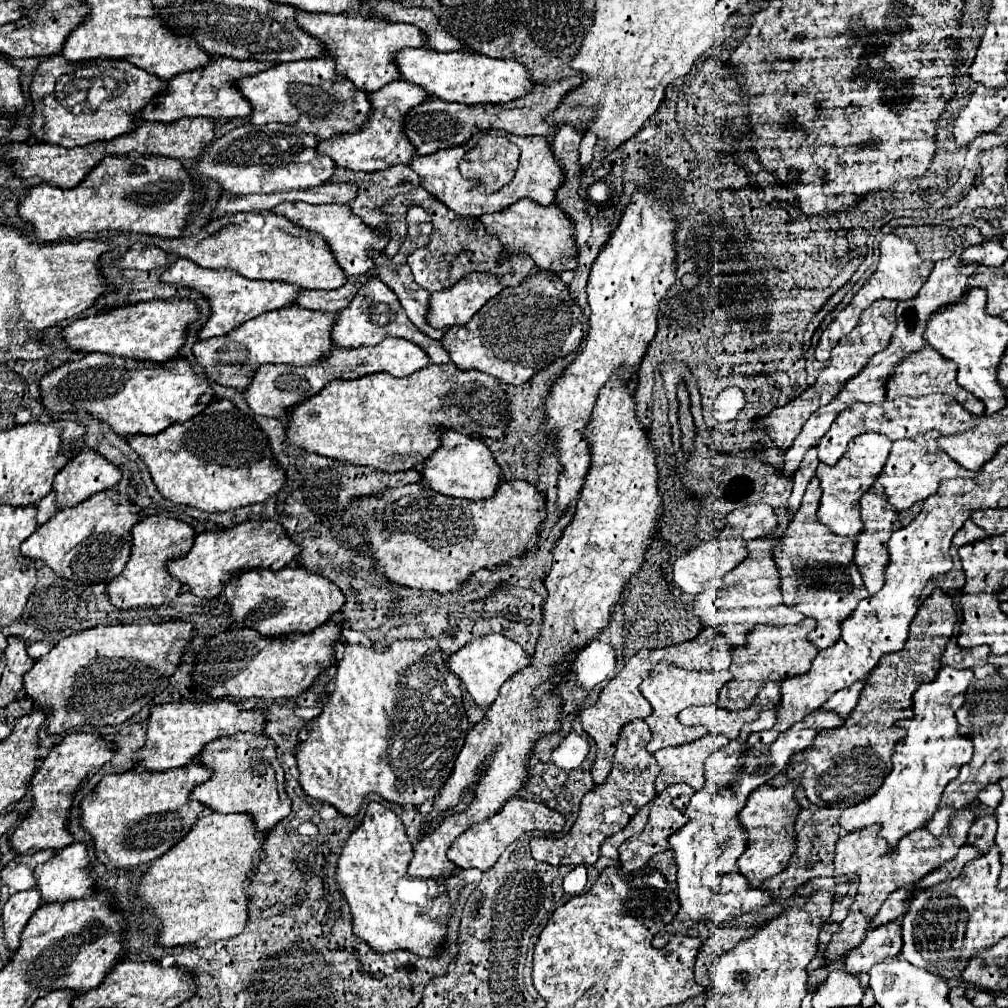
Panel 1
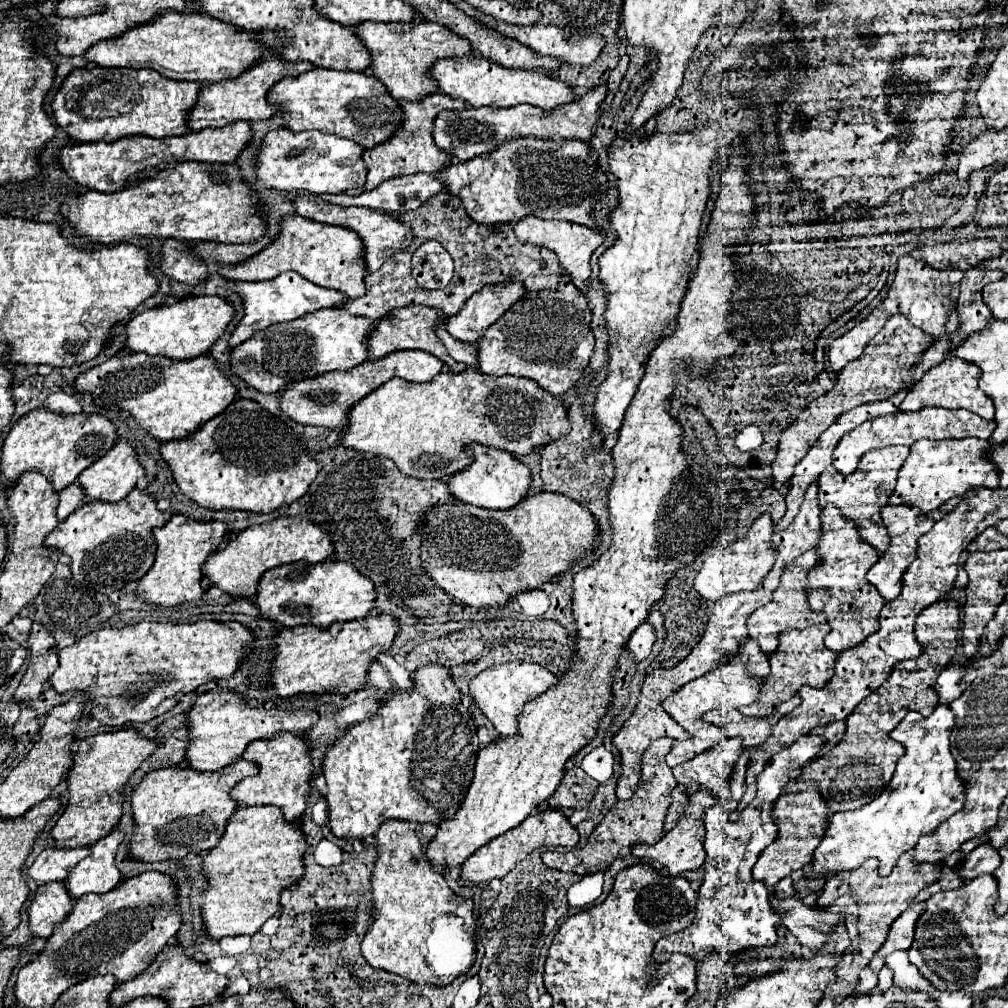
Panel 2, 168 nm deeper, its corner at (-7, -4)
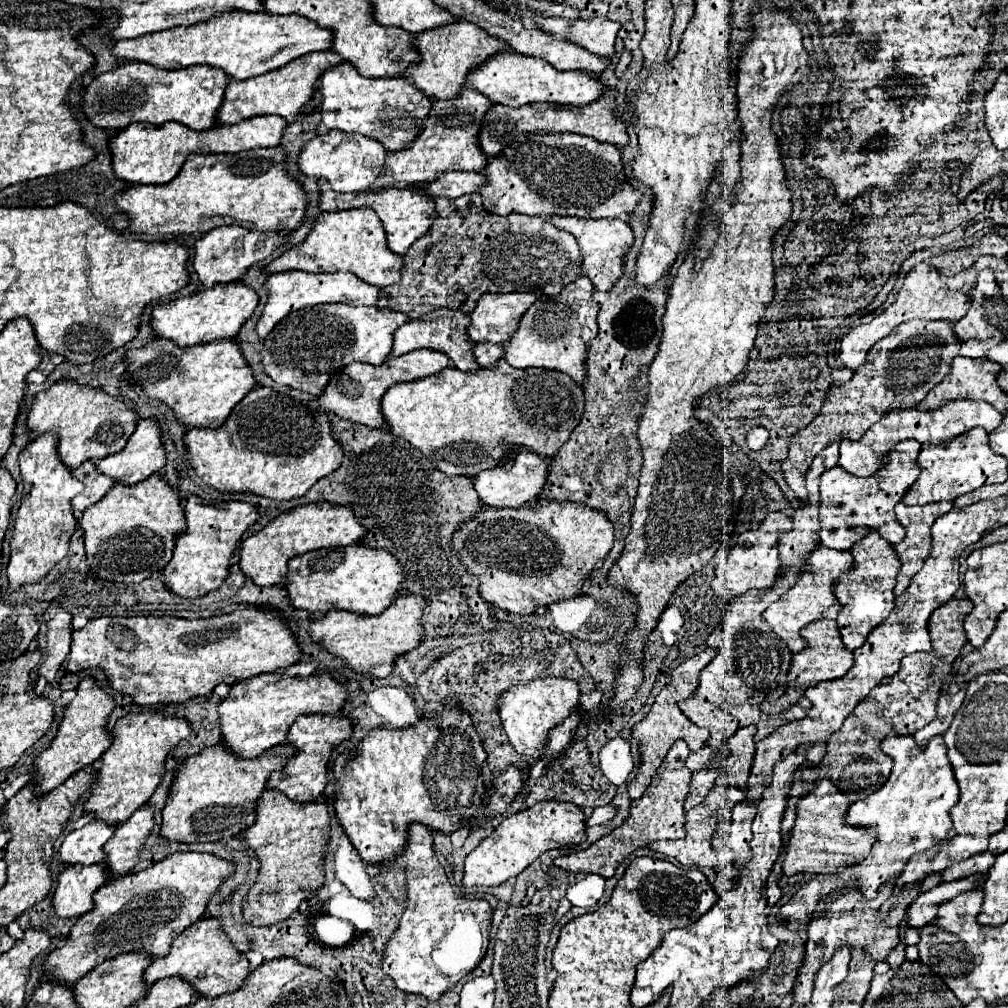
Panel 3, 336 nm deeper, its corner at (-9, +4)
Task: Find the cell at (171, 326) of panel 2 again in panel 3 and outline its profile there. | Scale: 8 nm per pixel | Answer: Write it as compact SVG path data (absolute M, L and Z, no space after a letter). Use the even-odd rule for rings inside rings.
M243 282L215 284L213 288L195 292L193 296L177 298L155 306L151 326L159 338L173 340L181 348L197 346L203 342L213 342L217 338L235 338L241 326L253 316L257 304L259 304L257 292L245 286Z

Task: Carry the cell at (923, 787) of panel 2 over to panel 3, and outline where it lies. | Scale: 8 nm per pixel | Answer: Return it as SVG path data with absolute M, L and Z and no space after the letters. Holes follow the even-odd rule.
M891 734L881 742L881 750L893 758L889 780L875 794L851 804L847 812L849 824L873 828L879 838L873 844L871 854L861 864L855 864L853 868L843 868L837 874L815 876L811 882L797 890L797 896L781 906L777 920L787 924L787 928L793 932L811 922L815 906L827 894L853 888L863 894L863 900L873 900L883 884L887 884L891 878L901 876L905 864L913 854L925 852L941 840L951 840L955 836L951 828L951 808L959 802L959 786L955 782L943 738L935 736L929 740L927 750L919 750L913 736Z

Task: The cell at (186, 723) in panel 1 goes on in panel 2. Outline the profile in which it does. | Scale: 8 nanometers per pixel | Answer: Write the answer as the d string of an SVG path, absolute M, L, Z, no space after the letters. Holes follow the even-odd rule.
M215 688L197 696L191 706L189 724L187 724L187 750L185 764L195 770L219 770L231 764L243 754L243 748L257 738L275 738L279 732L303 734L317 722L317 712L313 710L279 710L279 708L255 708L237 694L231 694L225 688Z

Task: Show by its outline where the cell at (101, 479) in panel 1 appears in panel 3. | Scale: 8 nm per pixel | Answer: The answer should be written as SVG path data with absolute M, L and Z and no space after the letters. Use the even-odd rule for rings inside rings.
M143 418L143 420L139 420L137 430L129 438L127 446L113 456L101 458L97 464L97 470L105 472L107 476L113 476L113 480L117 480L121 484L131 486L131 484L147 480L151 474L159 472L165 466L165 462L167 462L167 456L165 456L165 448L163 448L163 440L161 440L161 424L155 418Z

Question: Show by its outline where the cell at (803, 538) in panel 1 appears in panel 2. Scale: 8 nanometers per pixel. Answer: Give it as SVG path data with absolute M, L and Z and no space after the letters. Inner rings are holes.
M833 504L821 508L821 536L815 550L821 562L809 570L807 602L813 612L827 614L831 632L825 636L825 646L839 654L843 650L855 648L875 630L875 616L879 616L879 608L883 608L885 600L879 596L879 592L875 592L865 574L879 558L879 552L859 540L855 524L843 518L841 512L833 508Z

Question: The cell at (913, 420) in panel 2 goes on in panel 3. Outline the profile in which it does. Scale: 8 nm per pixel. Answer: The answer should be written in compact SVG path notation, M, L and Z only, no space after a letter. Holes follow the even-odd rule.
M955 400L949 402L945 408L937 408L935 412L925 412L925 410L909 410L909 412L889 412L885 420L879 420L865 432L865 438L857 440L857 444L849 444L849 440L841 442L841 460L839 466L843 466L847 472L855 476L873 476L881 466L885 456L895 448L897 442L901 440L917 440L921 444L945 444L963 432L969 432L975 426L985 428L987 432L993 432L1003 420L1003 414L995 410L987 402L965 402L965 400Z

